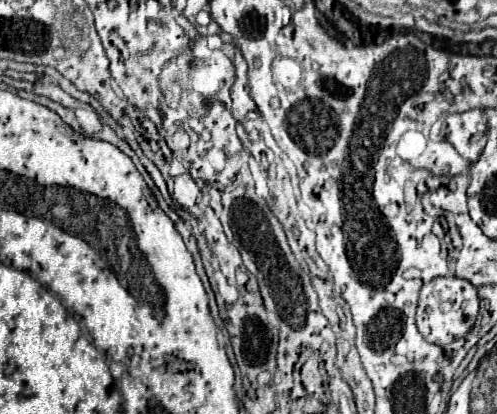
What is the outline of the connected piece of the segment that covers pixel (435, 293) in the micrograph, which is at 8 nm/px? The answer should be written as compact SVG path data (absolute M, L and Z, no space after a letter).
M439 277L431 283L423 285L419 307L417 307L417 329L419 333L433 345L447 345L453 339L463 337L475 323L479 311L479 297L475 287L463 279L451 279L451 277Z

